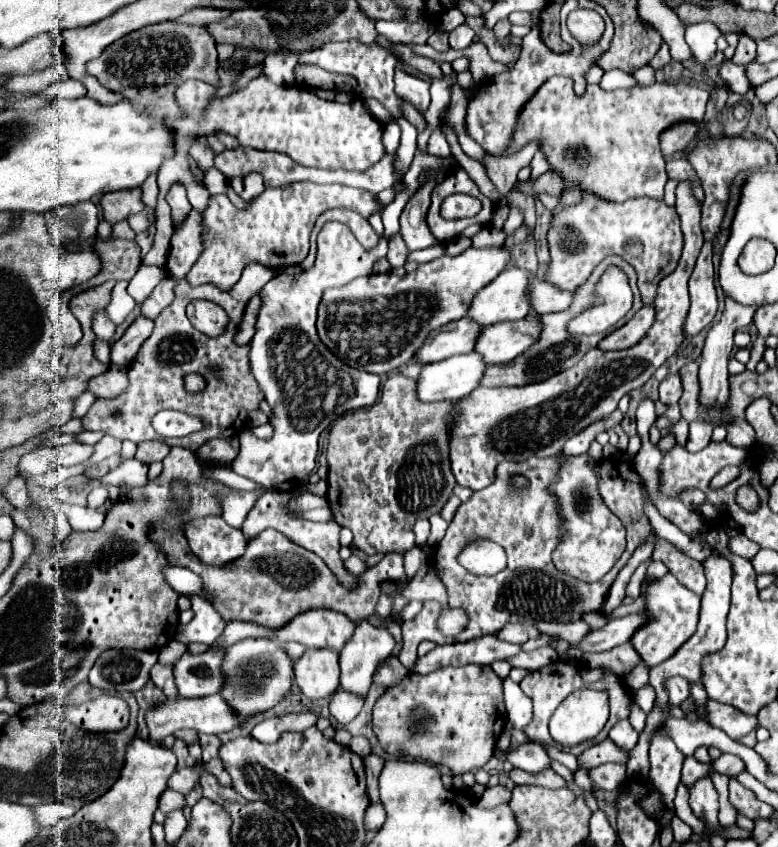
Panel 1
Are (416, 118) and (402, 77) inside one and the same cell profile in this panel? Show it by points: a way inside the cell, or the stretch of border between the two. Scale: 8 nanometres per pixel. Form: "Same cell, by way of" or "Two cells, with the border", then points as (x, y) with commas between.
Two cells, with the border (402, 101), (410, 102), (418, 111), (420, 111), (420, 113), (424, 114)

